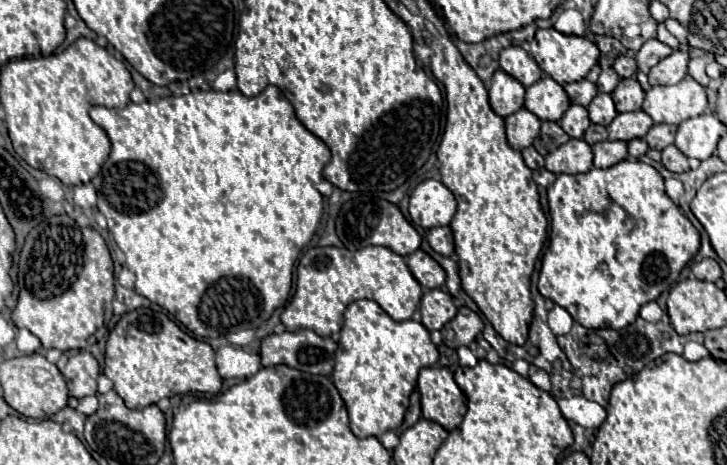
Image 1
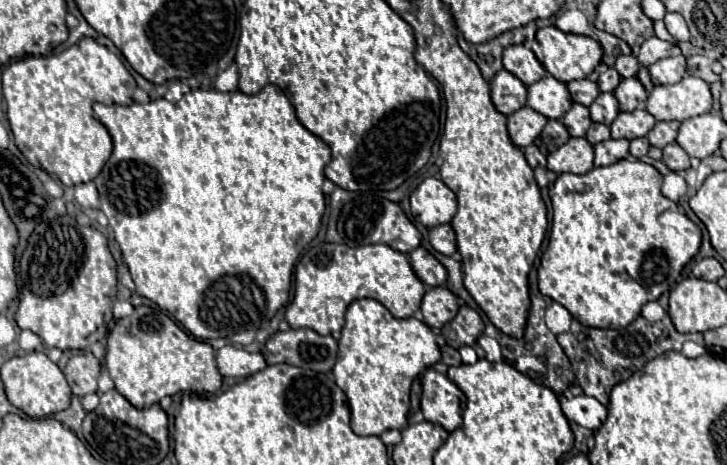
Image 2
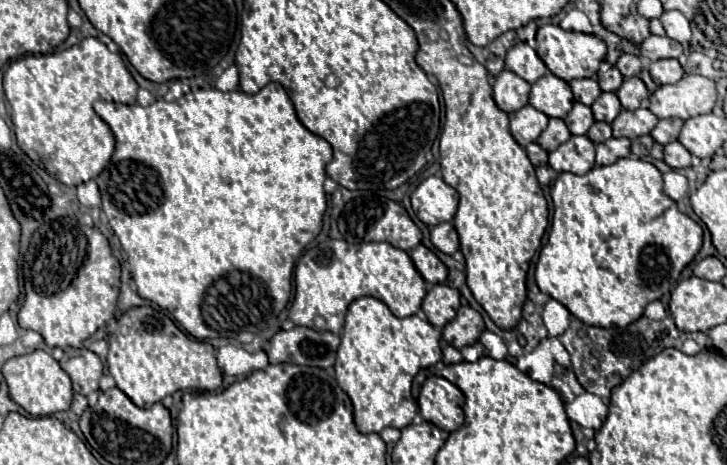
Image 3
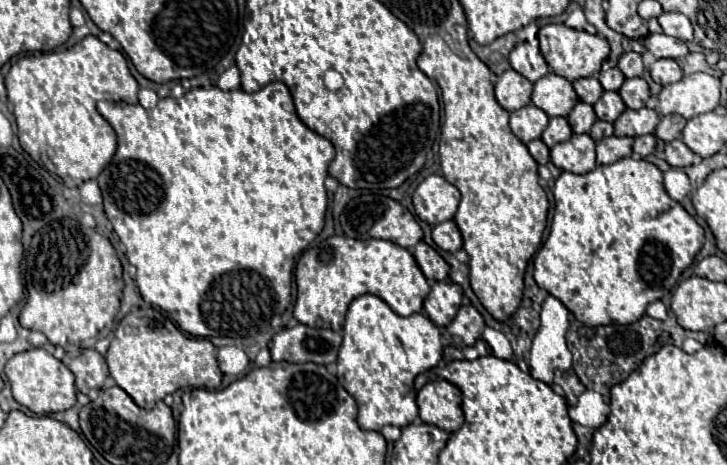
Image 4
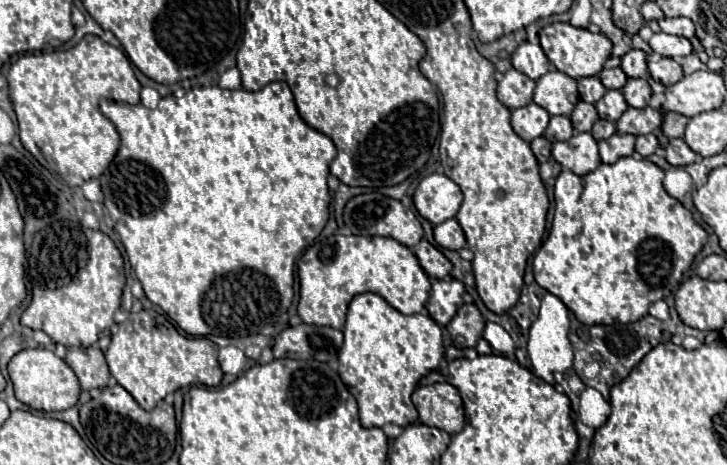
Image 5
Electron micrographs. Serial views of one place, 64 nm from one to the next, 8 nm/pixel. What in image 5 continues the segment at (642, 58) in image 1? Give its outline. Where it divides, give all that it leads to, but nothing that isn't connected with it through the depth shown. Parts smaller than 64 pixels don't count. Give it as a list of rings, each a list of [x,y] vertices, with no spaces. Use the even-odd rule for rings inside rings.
[[[658,32],[654,34],[648,44],[652,46],[654,52],[662,54],[662,56],[668,56],[668,58],[682,58],[682,56],[688,56],[694,52],[694,46],[688,38],[682,38],[682,36],[672,36],[672,34],[664,34],[664,32]]]

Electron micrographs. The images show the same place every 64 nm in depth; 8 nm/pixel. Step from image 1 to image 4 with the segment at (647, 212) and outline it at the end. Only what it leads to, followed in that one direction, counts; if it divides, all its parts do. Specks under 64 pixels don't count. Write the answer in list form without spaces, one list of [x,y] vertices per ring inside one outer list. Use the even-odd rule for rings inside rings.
[[[622,158],[622,160],[608,164],[608,166],[604,166],[604,164],[596,166],[596,170],[582,174],[582,176],[572,174],[572,172],[562,172],[556,180],[556,186],[554,186],[554,200],[556,200],[556,210],[554,210],[554,220],[550,226],[550,236],[534,258],[534,280],[540,288],[550,292],[554,298],[558,298],[576,316],[576,320],[580,320],[586,326],[630,324],[630,322],[636,322],[638,318],[642,318],[646,314],[646,306],[650,302],[664,298],[666,294],[670,294],[676,288],[680,274],[694,262],[694,256],[704,246],[704,228],[676,200],[672,200],[666,194],[666,190],[662,186],[662,172],[652,162],[646,162],[642,158],[638,158],[638,160],[636,158]]]

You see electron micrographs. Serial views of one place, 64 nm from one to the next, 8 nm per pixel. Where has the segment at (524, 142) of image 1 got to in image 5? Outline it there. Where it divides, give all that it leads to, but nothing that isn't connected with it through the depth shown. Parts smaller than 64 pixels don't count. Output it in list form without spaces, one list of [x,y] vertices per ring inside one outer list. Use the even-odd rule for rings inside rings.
[[[534,102],[512,110],[512,128],[526,142],[532,142],[534,138],[542,136],[548,126],[548,120],[550,120],[550,114]]]

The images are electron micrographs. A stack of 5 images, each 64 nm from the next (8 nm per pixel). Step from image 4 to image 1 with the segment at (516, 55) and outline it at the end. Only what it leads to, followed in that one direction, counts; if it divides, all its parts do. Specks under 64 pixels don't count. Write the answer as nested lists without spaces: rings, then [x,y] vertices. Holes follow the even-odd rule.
[[[510,46],[510,48],[502,50],[502,54],[500,54],[500,68],[504,72],[508,72],[510,76],[514,76],[524,86],[534,84],[544,74],[540,70],[540,66],[536,64],[536,60],[520,46]]]

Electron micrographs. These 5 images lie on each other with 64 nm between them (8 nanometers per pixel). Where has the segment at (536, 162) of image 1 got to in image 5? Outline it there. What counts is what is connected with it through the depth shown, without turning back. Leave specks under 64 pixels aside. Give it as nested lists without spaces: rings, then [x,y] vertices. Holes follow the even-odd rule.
[[[538,136],[536,140],[532,140],[530,146],[532,146],[532,152],[534,152],[534,156],[538,158],[538,162],[546,162],[546,160],[550,160],[552,144],[550,144],[544,136]]]

